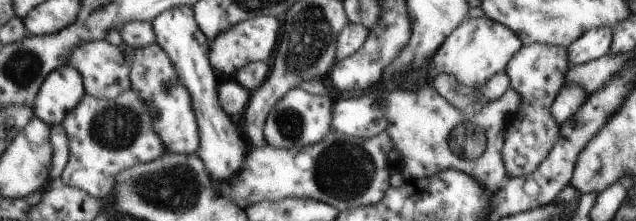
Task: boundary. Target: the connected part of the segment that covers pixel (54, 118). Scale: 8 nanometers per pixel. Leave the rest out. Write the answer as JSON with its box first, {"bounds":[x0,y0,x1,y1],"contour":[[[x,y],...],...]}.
{"bounds":[34,62,87,125],"contour":[[[69,62],[47,76],[34,104],[35,117],[48,125],[61,125],[87,94],[82,72]]]}

